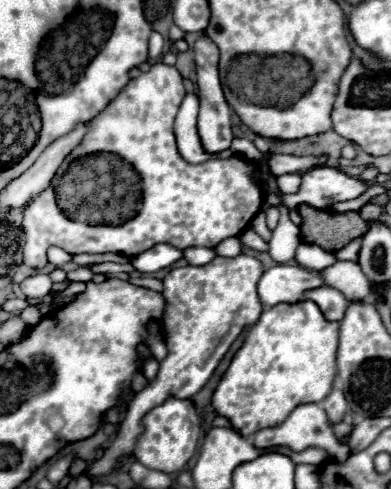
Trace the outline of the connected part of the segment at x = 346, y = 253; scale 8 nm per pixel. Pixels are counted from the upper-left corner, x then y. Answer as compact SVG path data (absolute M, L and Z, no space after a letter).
M360 238L352 240L350 244L346 244L342 250L336 252L338 260L358 260L358 250L360 250Z

